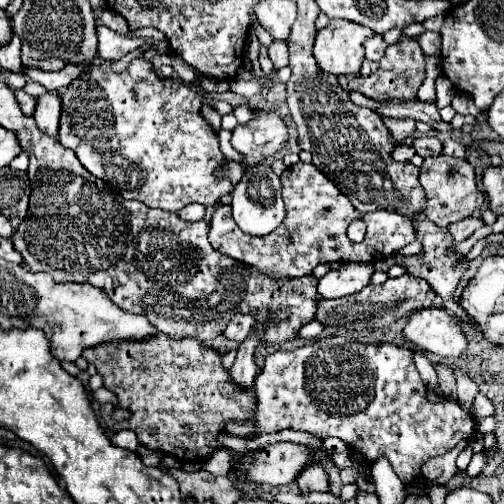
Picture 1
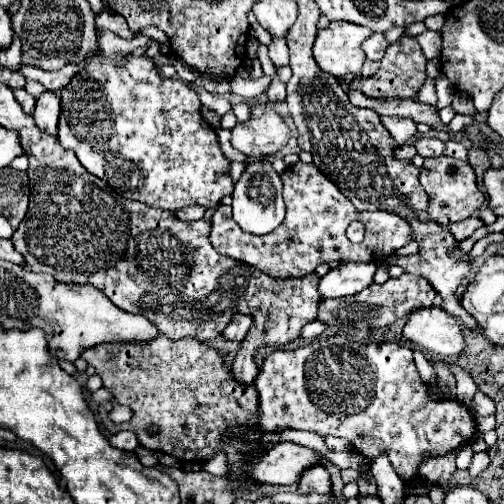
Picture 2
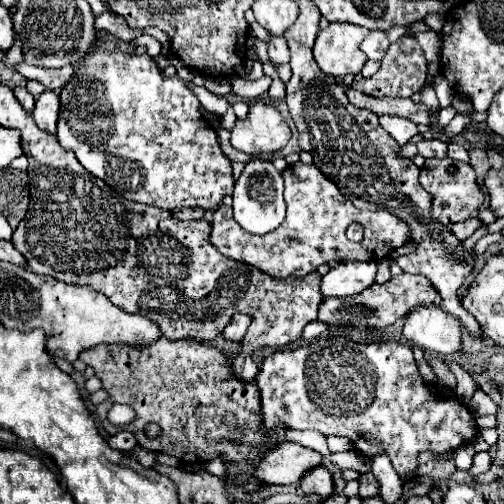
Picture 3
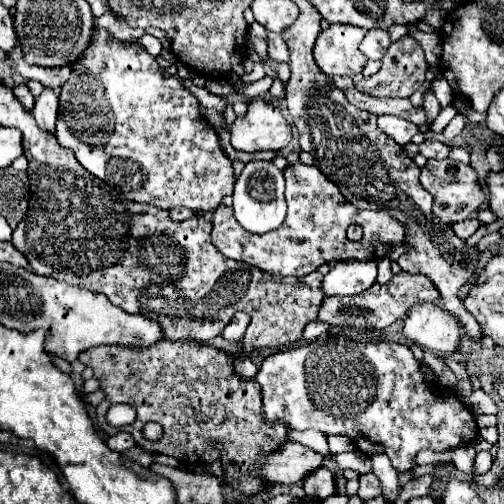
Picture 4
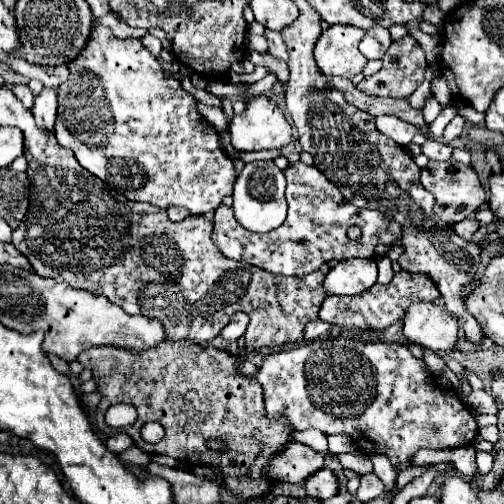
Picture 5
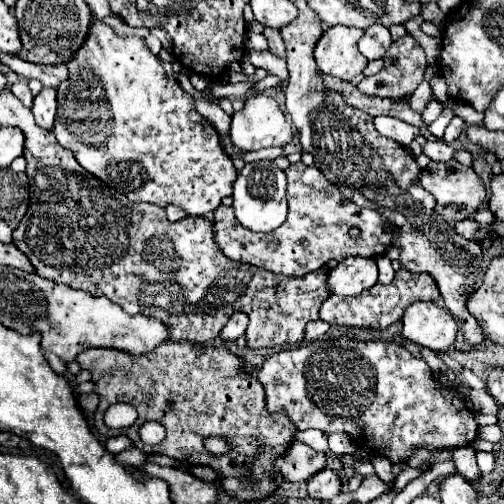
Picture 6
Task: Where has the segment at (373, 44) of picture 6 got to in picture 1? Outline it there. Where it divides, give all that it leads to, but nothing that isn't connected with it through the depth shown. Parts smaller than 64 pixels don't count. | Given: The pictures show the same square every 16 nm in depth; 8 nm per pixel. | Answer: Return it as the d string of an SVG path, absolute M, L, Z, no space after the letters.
M376 34L372 40L366 40L364 50L366 50L366 60L378 62L384 56L384 50L386 50L386 42L382 40L382 34Z

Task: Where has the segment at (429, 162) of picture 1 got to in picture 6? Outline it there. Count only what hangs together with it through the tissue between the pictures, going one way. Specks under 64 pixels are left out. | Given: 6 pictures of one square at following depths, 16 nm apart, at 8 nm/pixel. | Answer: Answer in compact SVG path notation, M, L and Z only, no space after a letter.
M430 160L430 164L422 170L420 182L436 198L436 214L444 222L460 222L460 220L472 218L472 214L486 200L486 188L478 178L478 174L456 160L448 160L448 162Z

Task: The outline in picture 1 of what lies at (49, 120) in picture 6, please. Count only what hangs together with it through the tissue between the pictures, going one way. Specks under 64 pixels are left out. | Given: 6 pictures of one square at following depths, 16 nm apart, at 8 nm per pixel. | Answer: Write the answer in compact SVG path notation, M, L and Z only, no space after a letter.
M52 92L42 94L38 104L36 104L36 112L34 112L34 120L36 126L56 138L58 136L58 126L60 126L60 114L62 114L62 100L60 96L52 96Z

